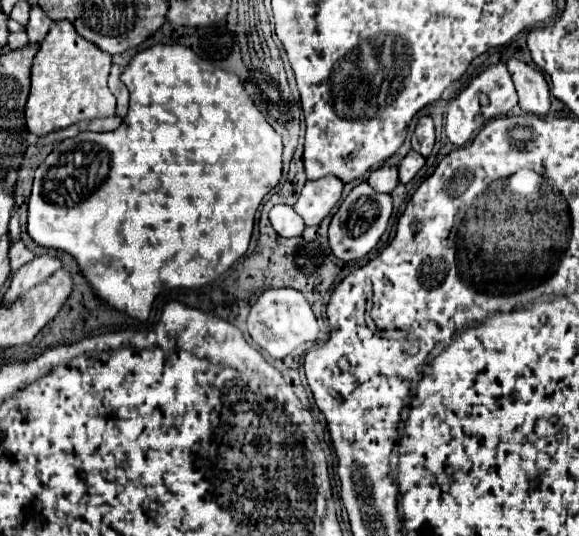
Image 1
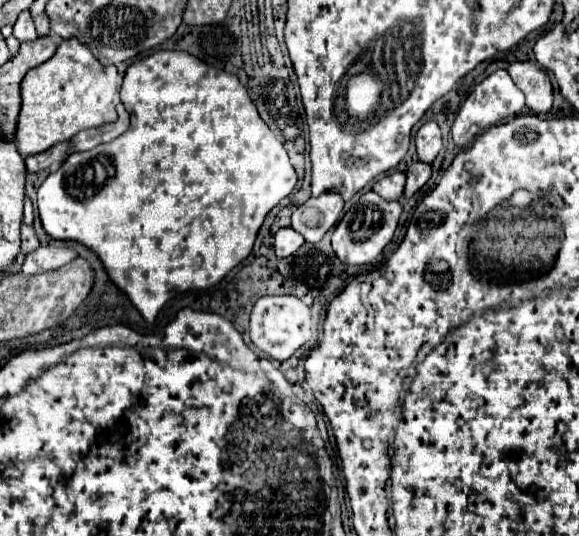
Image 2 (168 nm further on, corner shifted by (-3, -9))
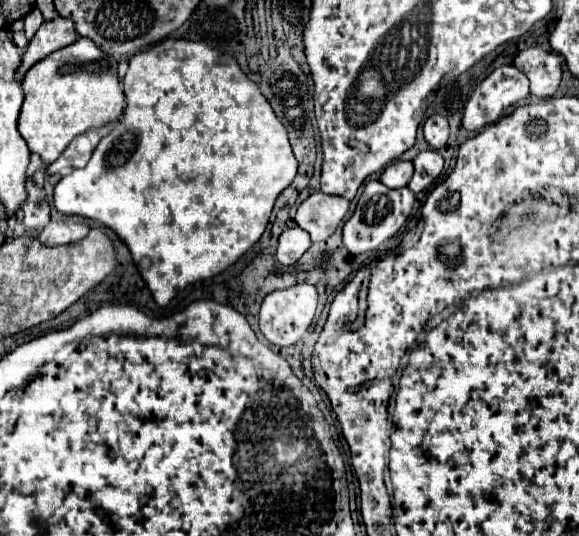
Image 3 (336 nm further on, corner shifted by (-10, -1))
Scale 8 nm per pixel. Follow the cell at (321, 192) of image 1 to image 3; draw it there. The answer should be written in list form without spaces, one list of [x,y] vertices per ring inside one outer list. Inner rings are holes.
[[[322,192],[310,194],[296,212],[296,224],[306,230],[312,242],[322,242],[334,234],[348,212],[348,200],[334,198]]]

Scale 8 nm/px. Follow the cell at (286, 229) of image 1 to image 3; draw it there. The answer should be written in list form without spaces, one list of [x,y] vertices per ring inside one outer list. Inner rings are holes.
[[[290,228],[284,230],[278,248],[276,248],[276,258],[282,266],[292,266],[308,248],[310,248],[310,236],[302,228]]]

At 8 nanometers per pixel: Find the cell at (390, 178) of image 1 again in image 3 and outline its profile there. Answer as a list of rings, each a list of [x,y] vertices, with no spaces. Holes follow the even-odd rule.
[[[394,162],[394,164],[390,164],[390,166],[382,172],[380,180],[382,180],[382,184],[386,184],[388,188],[404,188],[404,186],[410,182],[412,172],[414,172],[412,162]]]

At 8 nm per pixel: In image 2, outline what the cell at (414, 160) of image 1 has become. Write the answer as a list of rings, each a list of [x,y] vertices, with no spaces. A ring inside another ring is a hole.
[[[415,160],[409,168],[407,168],[407,184],[405,184],[405,196],[413,196],[427,180],[431,178],[431,166]]]

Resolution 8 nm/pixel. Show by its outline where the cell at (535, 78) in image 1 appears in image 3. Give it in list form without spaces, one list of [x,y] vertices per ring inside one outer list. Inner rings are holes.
[[[524,48],[516,54],[514,66],[530,80],[530,94],[538,98],[552,98],[560,86],[562,60],[556,52],[544,48]]]

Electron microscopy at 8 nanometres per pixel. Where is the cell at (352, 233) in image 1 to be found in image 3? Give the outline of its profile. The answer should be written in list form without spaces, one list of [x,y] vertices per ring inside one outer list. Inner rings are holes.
[[[370,180],[364,186],[364,192],[356,204],[356,210],[352,214],[352,218],[344,224],[344,246],[352,252],[352,254],[362,254],[362,252],[370,252],[376,250],[384,240],[392,238],[402,224],[406,222],[406,218],[412,212],[414,206],[414,194],[408,188],[398,188],[392,190],[388,186],[384,186],[380,180]]]

